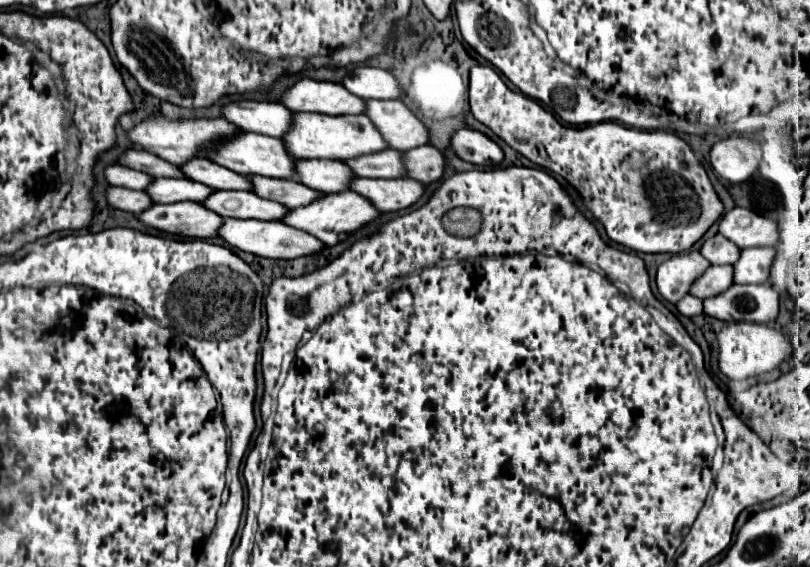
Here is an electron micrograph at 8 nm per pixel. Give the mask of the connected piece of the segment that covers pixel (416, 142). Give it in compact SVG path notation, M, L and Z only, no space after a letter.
M366 101L366 115L392 149L410 151L428 143L428 127L402 101Z

